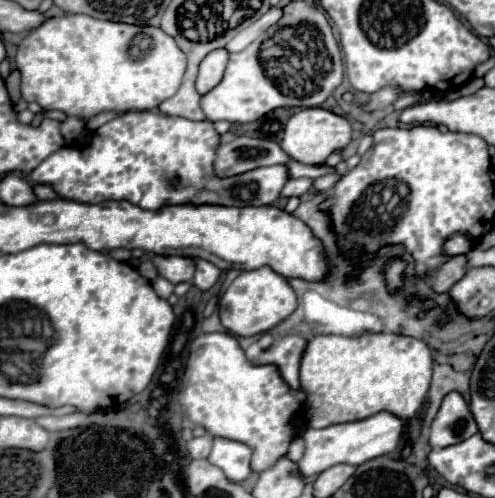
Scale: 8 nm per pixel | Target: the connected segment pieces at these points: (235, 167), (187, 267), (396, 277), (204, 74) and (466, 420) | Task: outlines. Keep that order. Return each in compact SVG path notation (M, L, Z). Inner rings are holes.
M236 137L234 141L220 145L214 159L214 173L218 177L234 177L258 167L288 163L288 155L278 143L256 137Z
M152 255L152 263L158 269L158 275L168 279L170 283L182 283L182 281L192 281L194 277L194 263L188 257L178 257L178 255Z
M394 261L388 265L386 269L386 281L388 281L388 289L394 291L402 285L402 271L404 271L404 263L402 261Z
M214 49L206 55L206 59L200 63L200 73L196 79L196 89L200 95L212 91L224 77L228 53L224 49Z
M458 391L448 393L430 425L430 445L448 447L472 437L478 431L476 419Z

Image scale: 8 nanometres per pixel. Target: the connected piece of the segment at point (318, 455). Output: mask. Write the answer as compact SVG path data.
M376 413L368 419L354 421L354 423L340 423L340 425L330 425L324 429L312 429L304 433L304 457L296 463L296 473L302 475L304 479L312 479L318 473L326 471L332 465L346 463L346 465L362 465L368 459L386 455L394 449L400 447L400 435L404 429L406 421L390 415L390 413Z

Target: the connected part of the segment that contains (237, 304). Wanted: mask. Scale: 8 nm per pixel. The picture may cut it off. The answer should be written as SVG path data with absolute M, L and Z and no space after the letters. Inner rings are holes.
M260 267L254 271L242 271L220 297L218 315L220 323L238 337L254 337L266 333L280 325L296 309L296 293L288 285L288 279L272 271L270 267Z

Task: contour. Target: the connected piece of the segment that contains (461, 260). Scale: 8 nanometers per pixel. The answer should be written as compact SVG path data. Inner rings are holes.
M456 255L456 257L452 257L448 263L444 263L436 271L436 275L432 279L432 289L436 293L446 293L464 275L466 275L466 257L464 255Z

